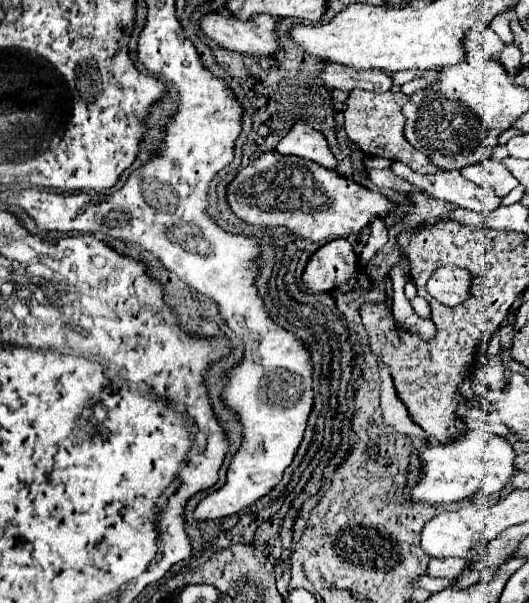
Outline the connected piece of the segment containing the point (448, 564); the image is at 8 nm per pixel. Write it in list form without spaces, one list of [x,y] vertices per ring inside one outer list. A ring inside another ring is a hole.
[[[442,557],[442,559],[430,559],[428,575],[432,577],[458,577],[468,567],[466,559],[454,559],[454,557]]]

